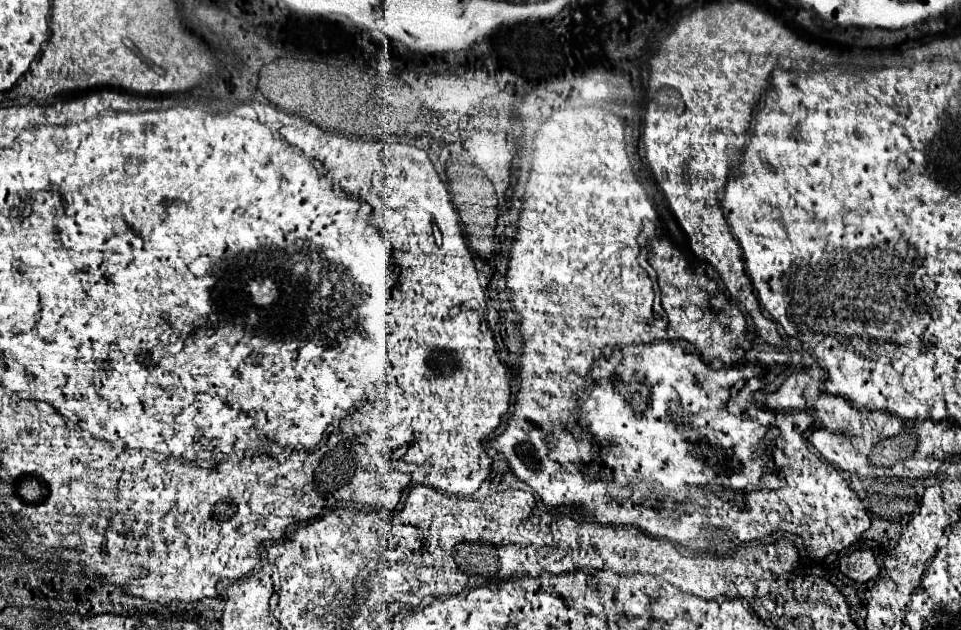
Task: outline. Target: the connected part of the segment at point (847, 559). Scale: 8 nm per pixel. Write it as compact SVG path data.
M855 549L853 553L839 559L839 569L855 583L867 583L879 575L879 565L871 549Z

